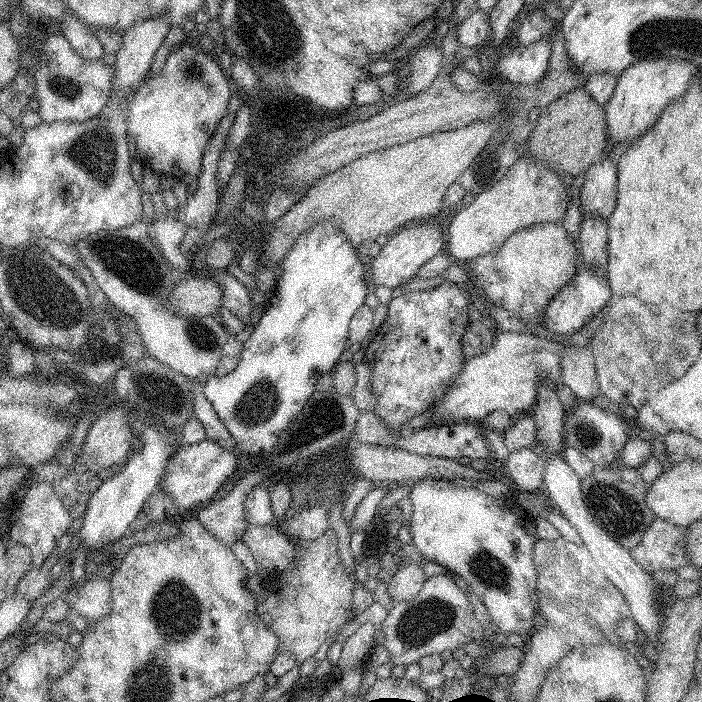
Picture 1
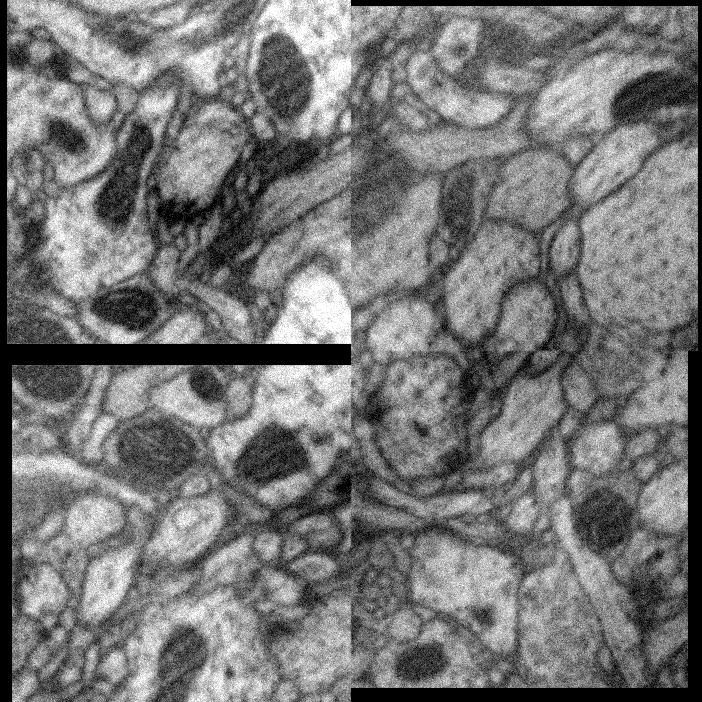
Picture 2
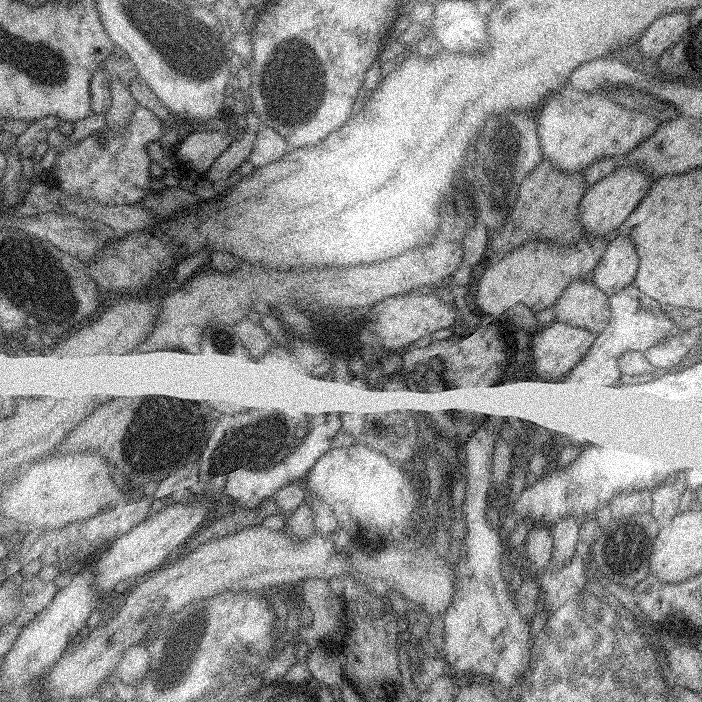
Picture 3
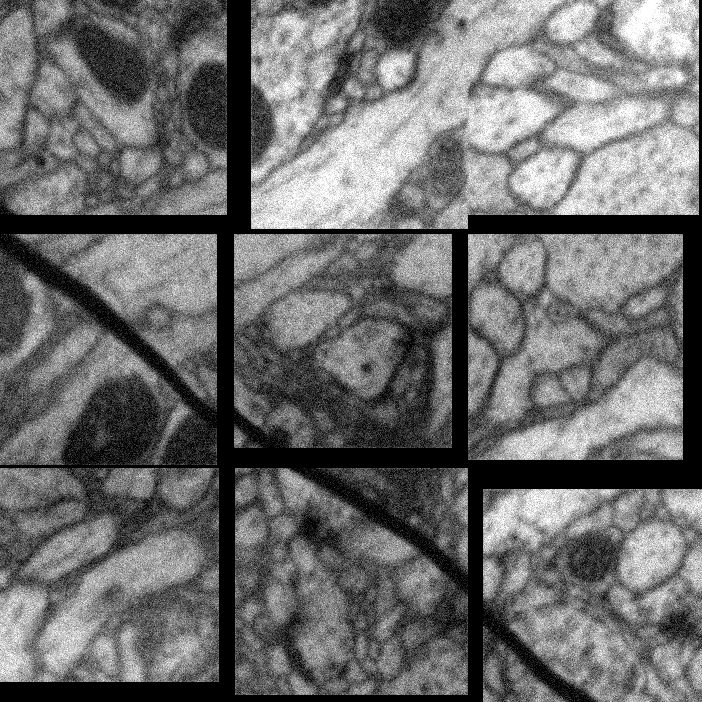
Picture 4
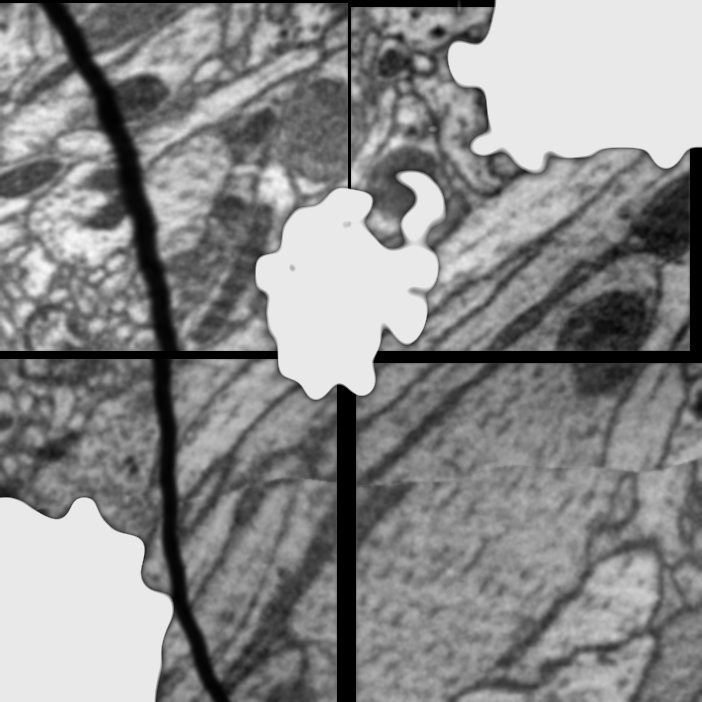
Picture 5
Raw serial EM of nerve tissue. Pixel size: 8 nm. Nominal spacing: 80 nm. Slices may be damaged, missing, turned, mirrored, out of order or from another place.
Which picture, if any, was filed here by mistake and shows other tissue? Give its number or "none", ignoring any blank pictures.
5

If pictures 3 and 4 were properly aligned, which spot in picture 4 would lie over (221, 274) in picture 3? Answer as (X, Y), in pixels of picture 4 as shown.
(148, 320)

